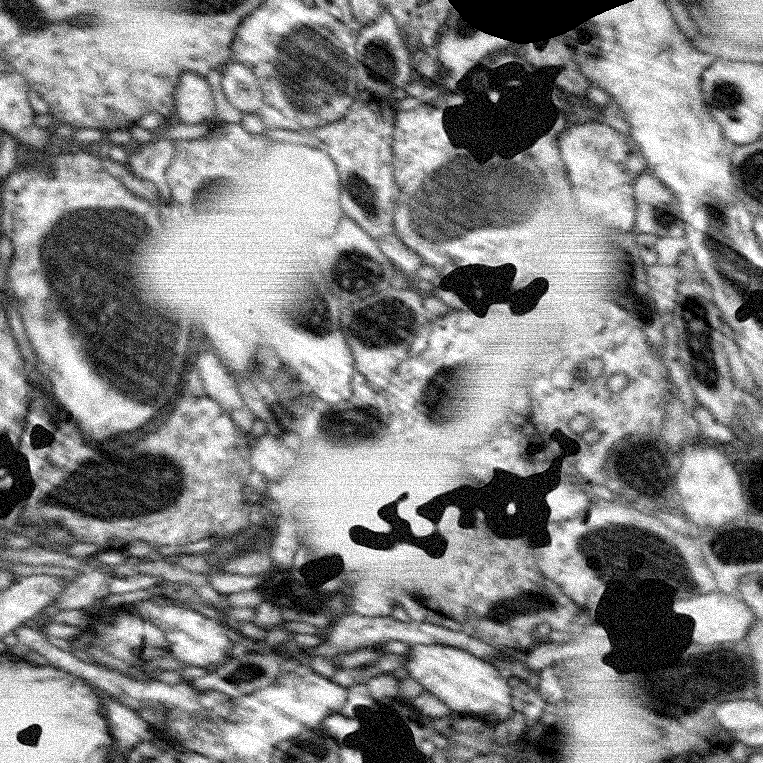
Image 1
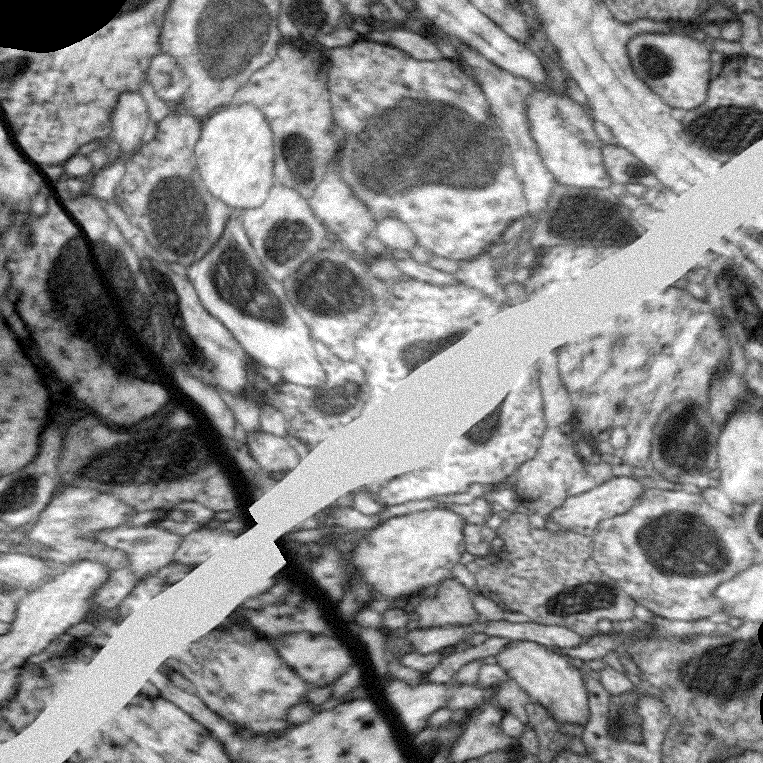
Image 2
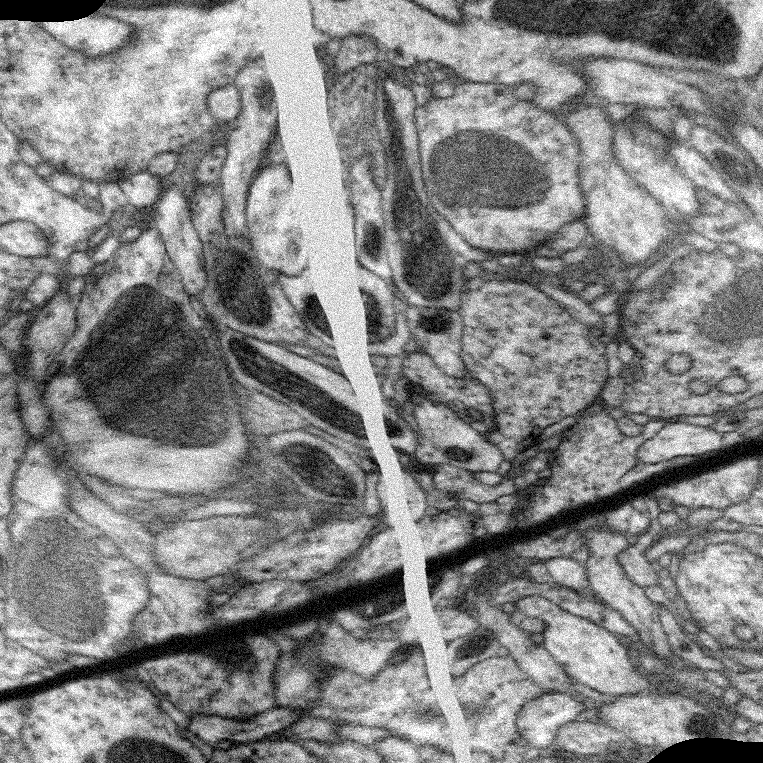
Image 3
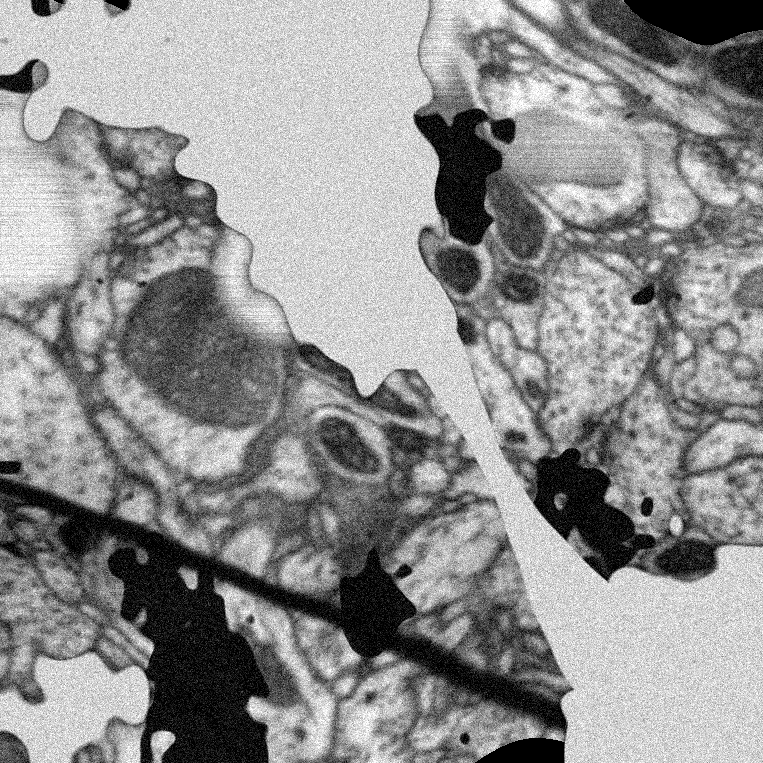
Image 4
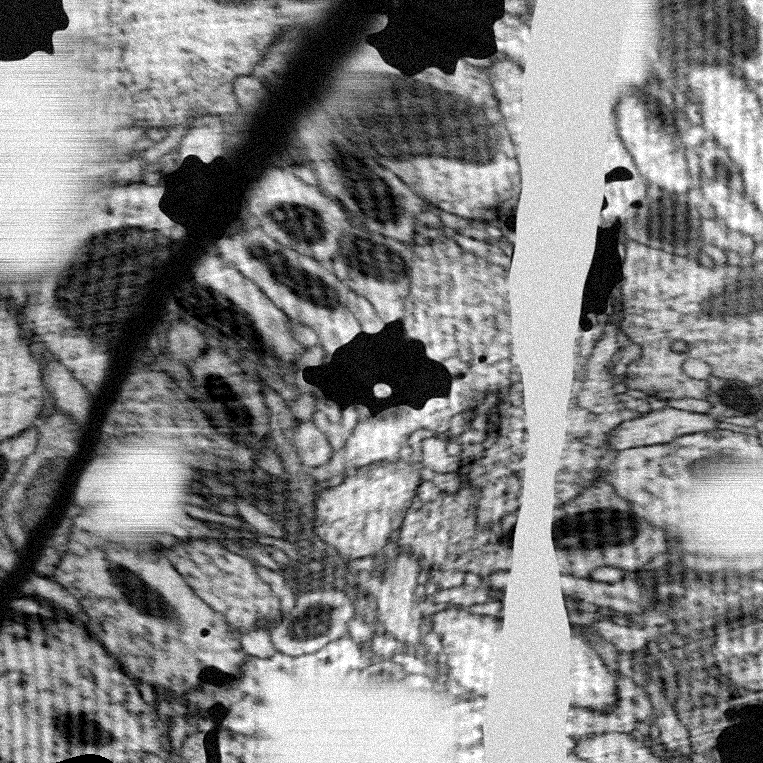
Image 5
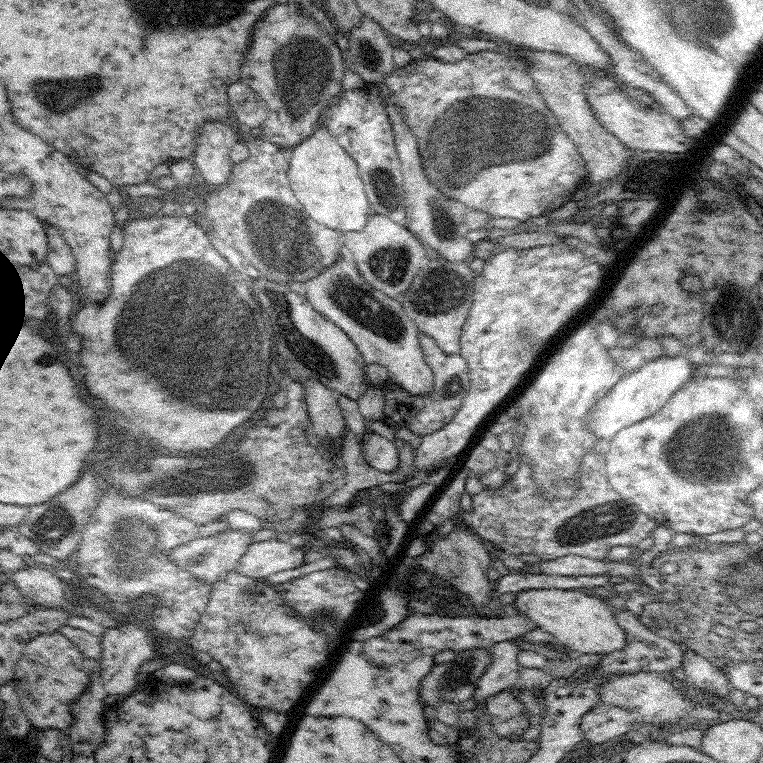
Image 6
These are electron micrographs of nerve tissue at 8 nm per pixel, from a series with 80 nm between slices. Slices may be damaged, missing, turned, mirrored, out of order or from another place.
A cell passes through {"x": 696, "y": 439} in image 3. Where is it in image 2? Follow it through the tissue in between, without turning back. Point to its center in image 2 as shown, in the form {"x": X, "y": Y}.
{"x": 584, "y": 511}

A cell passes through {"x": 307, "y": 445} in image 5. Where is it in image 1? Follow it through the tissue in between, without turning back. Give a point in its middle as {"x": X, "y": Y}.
{"x": 269, "y": 453}

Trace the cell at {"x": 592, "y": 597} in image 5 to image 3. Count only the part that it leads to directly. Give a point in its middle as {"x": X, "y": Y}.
{"x": 634, "y": 563}

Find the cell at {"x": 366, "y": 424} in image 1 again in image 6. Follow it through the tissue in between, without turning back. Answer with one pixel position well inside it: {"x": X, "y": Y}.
{"x": 422, "y": 415}

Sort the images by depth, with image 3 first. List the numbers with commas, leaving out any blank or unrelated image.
3, 4, 5, 6, 2, 1

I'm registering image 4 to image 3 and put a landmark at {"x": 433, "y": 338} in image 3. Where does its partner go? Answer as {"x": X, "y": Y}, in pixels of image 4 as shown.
{"x": 518, "y": 304}

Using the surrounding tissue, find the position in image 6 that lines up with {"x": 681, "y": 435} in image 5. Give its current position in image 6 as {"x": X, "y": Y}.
{"x": 666, "y": 399}

